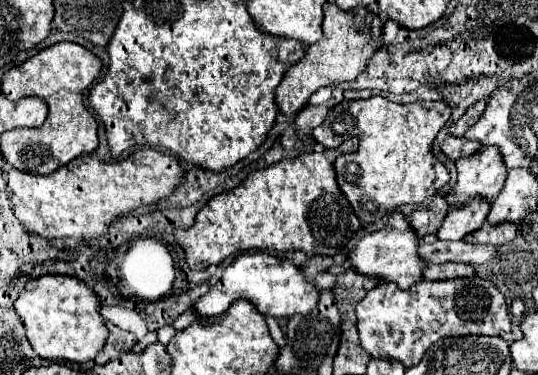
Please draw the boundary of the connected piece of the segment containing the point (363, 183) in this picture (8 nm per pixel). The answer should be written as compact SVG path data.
M382 96L346 100L336 104L312 136L324 148L336 148L348 138L358 138L358 150L334 160L336 182L364 224L382 220L402 204L422 204L432 198L450 174L432 154L432 142L448 122L450 108L444 102L394 104Z

